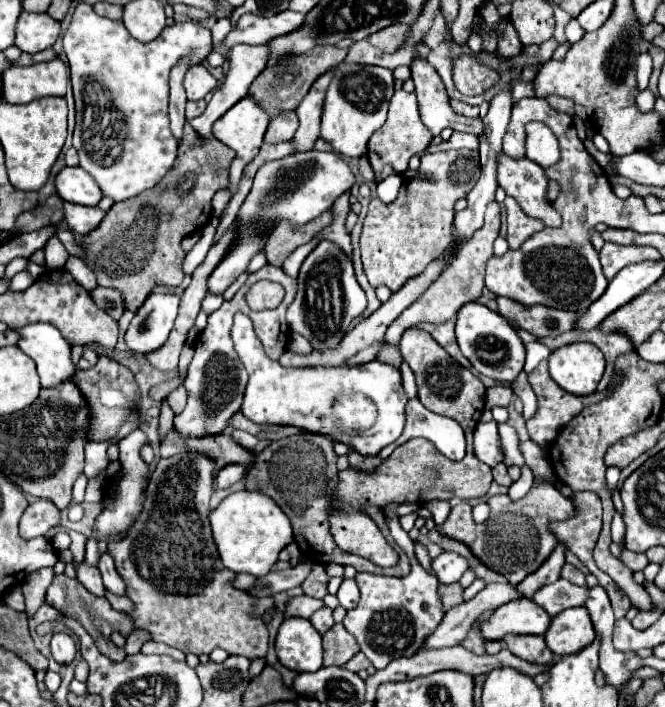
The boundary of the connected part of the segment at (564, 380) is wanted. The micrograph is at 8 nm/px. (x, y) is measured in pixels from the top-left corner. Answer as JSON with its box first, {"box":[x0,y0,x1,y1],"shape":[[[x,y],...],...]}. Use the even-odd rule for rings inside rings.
{"box":[550,342,604,396],"shape":[[[590,342],[566,344],[550,354],[550,376],[566,392],[588,396],[604,374],[604,354]]]}

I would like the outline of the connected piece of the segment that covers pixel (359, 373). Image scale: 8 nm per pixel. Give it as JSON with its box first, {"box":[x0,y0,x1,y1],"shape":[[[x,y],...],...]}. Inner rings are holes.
{"box":[232,314,408,456],"shape":[[[236,314],[236,318],[234,318],[234,326],[232,326],[232,340],[234,340],[236,352],[238,352],[238,356],[240,356],[242,364],[244,364],[244,368],[246,368],[246,372],[250,374],[250,380],[248,380],[248,386],[246,386],[246,392],[244,392],[244,402],[242,402],[242,414],[244,414],[248,420],[252,420],[252,422],[256,422],[256,424],[290,424],[290,426],[304,428],[304,430],[308,430],[308,432],[328,434],[328,436],[332,436],[332,440],[336,440],[336,442],[344,442],[344,444],[348,444],[348,446],[356,448],[360,454],[372,454],[372,456],[376,456],[384,446],[392,444],[392,442],[402,434],[402,428],[404,428],[404,406],[406,406],[408,398],[406,398],[406,394],[404,394],[404,390],[402,390],[400,370],[398,370],[398,368],[388,366],[388,364],[382,364],[382,362],[376,362],[376,360],[372,360],[372,362],[368,362],[368,364],[362,364],[362,366],[354,366],[354,368],[284,368],[284,366],[280,366],[278,362],[274,362],[274,360],[270,360],[270,358],[266,356],[262,342],[260,342],[260,340],[256,338],[256,334],[254,334],[254,328],[252,328],[250,318],[248,318],[248,316],[244,316],[244,314]],[[340,392],[364,392],[370,400],[368,400],[364,394],[346,394],[346,396],[340,396]],[[370,426],[372,426],[372,432],[368,432],[368,436],[348,436],[348,434],[346,434],[346,432],[362,434],[362,432],[364,432],[364,430],[368,430]]]}

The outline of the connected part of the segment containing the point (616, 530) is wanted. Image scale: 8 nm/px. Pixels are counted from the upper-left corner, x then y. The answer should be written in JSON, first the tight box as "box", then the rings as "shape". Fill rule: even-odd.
{"box":[611,512,624,550],"shape":[[[618,512],[614,514],[614,520],[611,523],[611,538],[616,546],[620,546],[624,550],[624,522]]]}

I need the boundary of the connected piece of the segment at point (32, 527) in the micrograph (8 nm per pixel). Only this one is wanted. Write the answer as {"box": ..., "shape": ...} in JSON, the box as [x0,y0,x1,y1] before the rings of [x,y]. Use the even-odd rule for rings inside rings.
{"box":[20,500,62,540],"shape":[[[38,500],[30,504],[20,520],[20,536],[24,540],[46,536],[62,520],[60,510],[50,500]]]}

